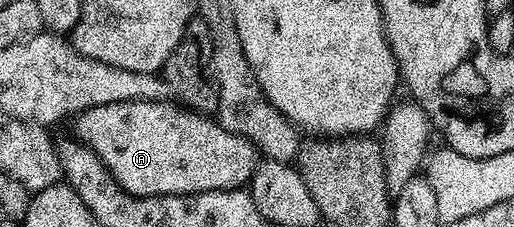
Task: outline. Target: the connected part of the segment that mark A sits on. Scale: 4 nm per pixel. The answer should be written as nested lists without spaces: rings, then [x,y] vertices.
[[[121,101],[120,103],[110,103],[100,107],[90,107],[88,111],[80,111],[74,116],[75,123],[74,138],[80,143],[84,143],[90,151],[94,151],[99,156],[99,160],[106,165],[109,173],[119,182],[119,187],[125,189],[131,195],[192,195],[193,193],[205,193],[206,191],[233,191],[243,189],[251,182],[251,174],[255,172],[257,166],[257,152],[252,143],[245,137],[237,133],[229,133],[214,118],[208,117],[200,112],[190,110],[178,102],[164,101]]]

